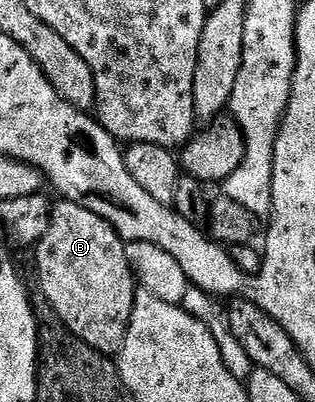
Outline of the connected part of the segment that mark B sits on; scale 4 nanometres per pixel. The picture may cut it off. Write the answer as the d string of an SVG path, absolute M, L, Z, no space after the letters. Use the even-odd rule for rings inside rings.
M61 200L53 207L53 215L47 224L43 240L35 247L37 253L37 274L41 277L41 290L44 301L49 303L57 316L57 321L65 325L72 334L92 350L106 356L116 355L127 336L131 324L131 312L139 286L134 279L133 270L129 267L126 243L95 212L83 208L78 202Z

